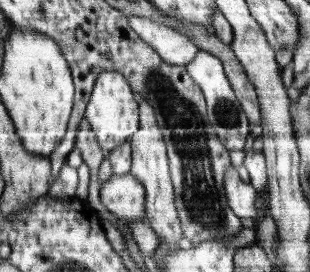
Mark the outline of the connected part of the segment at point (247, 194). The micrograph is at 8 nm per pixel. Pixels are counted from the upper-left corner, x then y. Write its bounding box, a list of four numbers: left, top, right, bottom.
[225,167,257,221]

